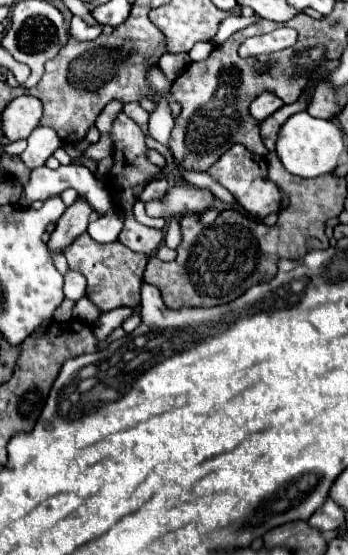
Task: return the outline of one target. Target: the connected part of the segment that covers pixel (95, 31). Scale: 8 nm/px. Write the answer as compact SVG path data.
M74 17L70 23L70 31L78 41L90 41L102 33L102 25L90 25L82 17Z

